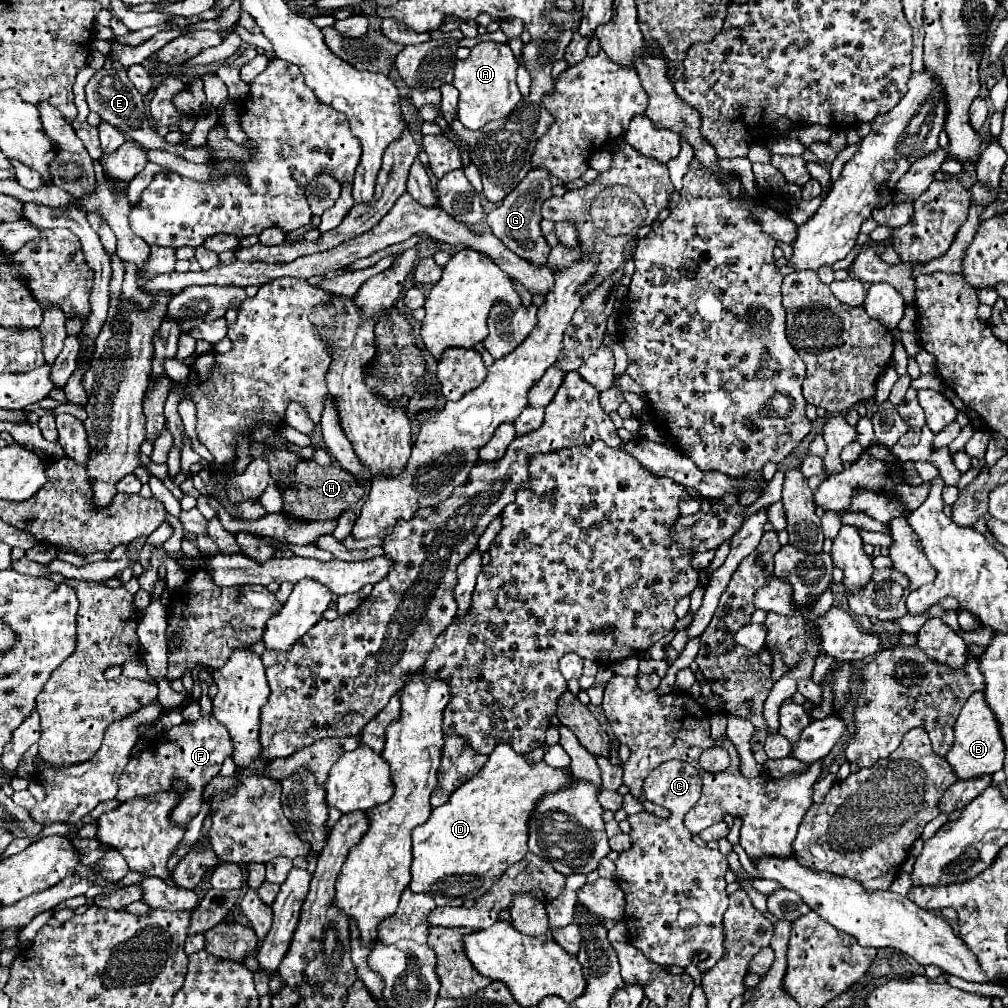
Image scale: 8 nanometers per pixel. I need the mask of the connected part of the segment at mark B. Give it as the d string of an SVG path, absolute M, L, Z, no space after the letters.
M974 692L968 698L968 702L964 704L964 710L960 710L960 714L954 722L954 744L948 750L946 760L952 766L958 780L982 778L982 776L994 774L1002 768L1002 762L1004 762L1002 738L998 736L998 724L994 720L994 714L990 712L990 708L986 708L982 692Z

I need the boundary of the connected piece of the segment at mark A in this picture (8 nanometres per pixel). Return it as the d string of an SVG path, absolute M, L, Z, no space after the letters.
M480 42L476 48L472 48L466 60L456 60L454 86L460 90L458 120L466 128L478 130L490 120L506 118L518 104L518 100L522 100L522 94L516 86L516 70L518 60L514 58L508 44Z

